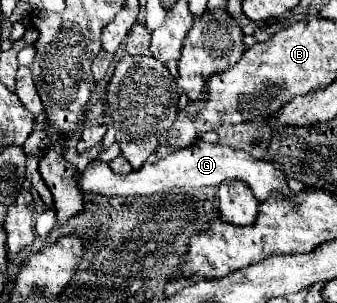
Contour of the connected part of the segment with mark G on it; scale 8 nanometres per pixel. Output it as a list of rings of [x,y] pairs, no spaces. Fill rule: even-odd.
[[[204,140],[196,142],[196,146],[190,146],[188,150],[172,152],[154,164],[146,162],[140,170],[134,170],[130,174],[116,174],[102,160],[92,160],[88,168],[82,174],[78,174],[80,190],[98,196],[148,196],[148,194],[158,194],[160,190],[166,188],[218,186],[224,180],[244,180],[246,184],[250,184],[256,200],[260,202],[266,200],[272,192],[292,194],[286,186],[286,176],[280,170],[276,170],[272,164],[258,160],[244,150],[236,150],[222,144],[208,144]]]

